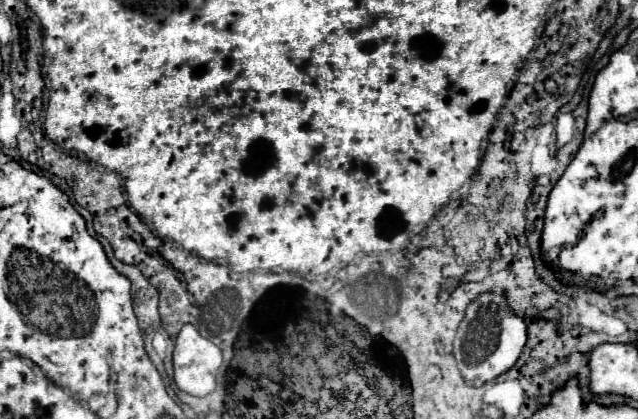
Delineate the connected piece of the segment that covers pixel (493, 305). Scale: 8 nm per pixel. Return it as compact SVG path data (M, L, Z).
M483 293L467 309L463 323L459 325L453 341L453 355L457 367L471 387L481 387L487 381L507 373L519 359L527 341L527 325L521 317L509 311L509 303L503 293Z

